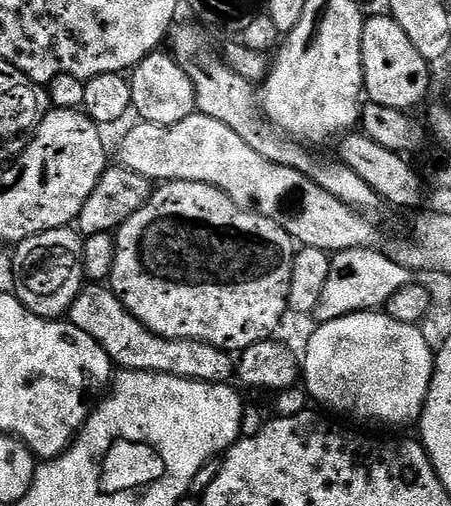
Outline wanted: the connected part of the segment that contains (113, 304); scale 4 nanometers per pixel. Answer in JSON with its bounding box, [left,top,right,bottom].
[68,283,236,383]

